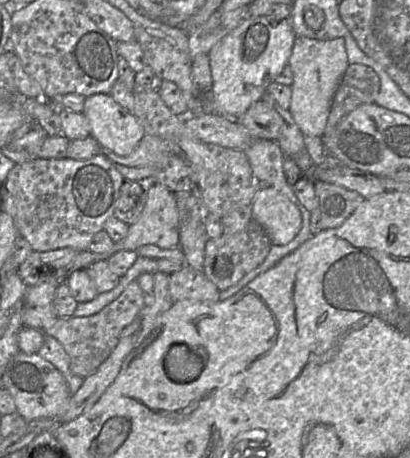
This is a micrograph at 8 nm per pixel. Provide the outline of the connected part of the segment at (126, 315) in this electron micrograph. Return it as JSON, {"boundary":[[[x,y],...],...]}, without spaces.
{"boundary":[[[132,281],[117,299],[98,313],[84,317],[58,317],[55,323],[43,332],[55,338],[70,358],[70,370],[82,378],[94,373],[118,344],[122,333],[133,322],[145,306],[143,292],[137,282]]]}

